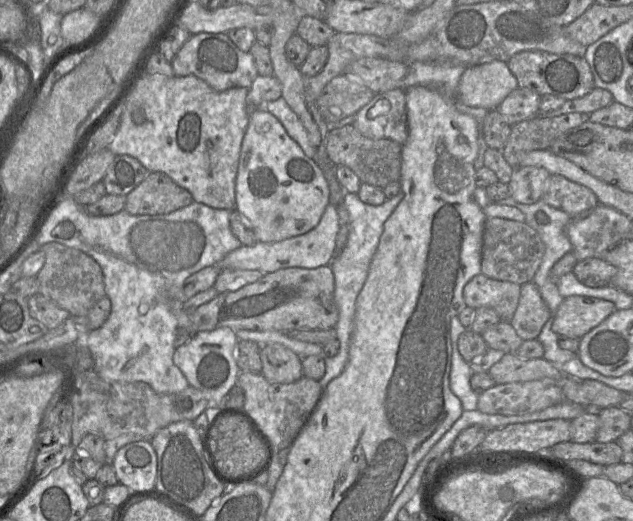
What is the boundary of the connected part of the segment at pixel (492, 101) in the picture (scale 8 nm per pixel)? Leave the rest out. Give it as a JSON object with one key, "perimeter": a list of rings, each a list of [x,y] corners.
{"perimeter":[[[503,61],[467,67],[456,93],[456,101],[470,107],[496,109],[518,86],[515,76]]]}

